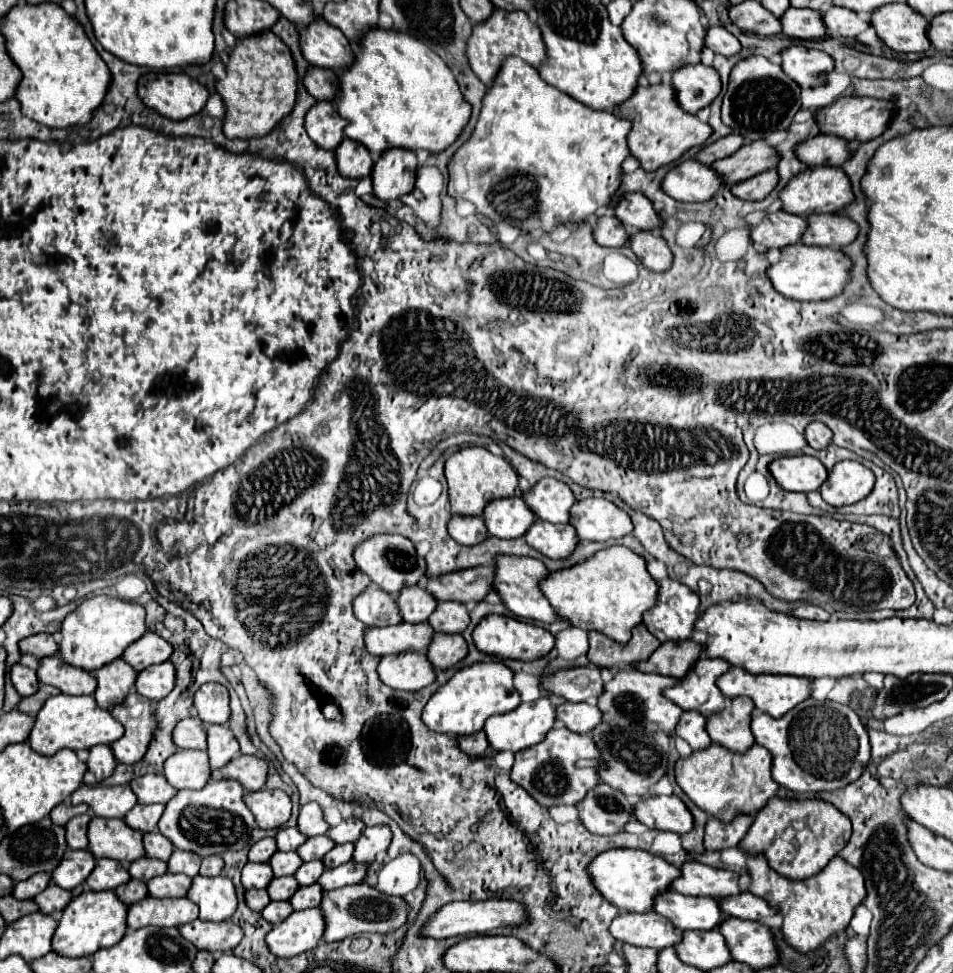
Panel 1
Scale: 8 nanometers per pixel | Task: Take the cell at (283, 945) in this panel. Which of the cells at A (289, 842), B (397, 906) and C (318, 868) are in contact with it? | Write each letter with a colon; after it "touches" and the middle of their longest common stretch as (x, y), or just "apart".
A: apart
B: touches (324, 922)
C: apart

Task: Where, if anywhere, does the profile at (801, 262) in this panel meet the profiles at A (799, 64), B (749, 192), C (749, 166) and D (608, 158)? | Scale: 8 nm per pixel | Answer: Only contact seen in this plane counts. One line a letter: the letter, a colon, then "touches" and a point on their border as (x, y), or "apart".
A: apart
B: apart
C: apart
D: apart

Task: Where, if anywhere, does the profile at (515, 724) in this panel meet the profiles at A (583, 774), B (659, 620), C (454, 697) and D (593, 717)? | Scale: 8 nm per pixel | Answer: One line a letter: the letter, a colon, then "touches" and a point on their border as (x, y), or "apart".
A: touches (538, 741)
B: apart
C: touches (499, 713)
D: touches (554, 715)

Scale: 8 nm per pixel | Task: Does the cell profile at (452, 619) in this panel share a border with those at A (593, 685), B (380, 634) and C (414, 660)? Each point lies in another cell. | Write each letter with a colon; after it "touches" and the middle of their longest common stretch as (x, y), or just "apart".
A: apart
B: touches (430, 626)
C: apart

